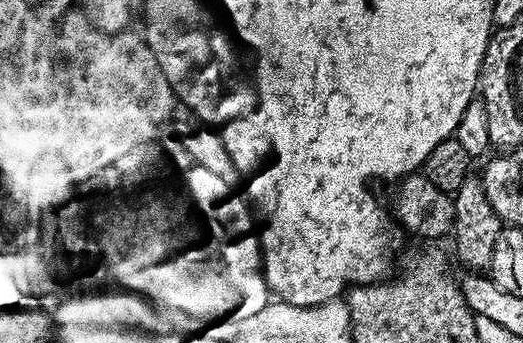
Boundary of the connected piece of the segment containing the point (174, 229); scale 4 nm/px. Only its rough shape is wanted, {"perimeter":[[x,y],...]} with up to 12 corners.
{"perimeter":[[185,168],[104,220],[123,289],[202,322],[270,303],[254,212]]}

